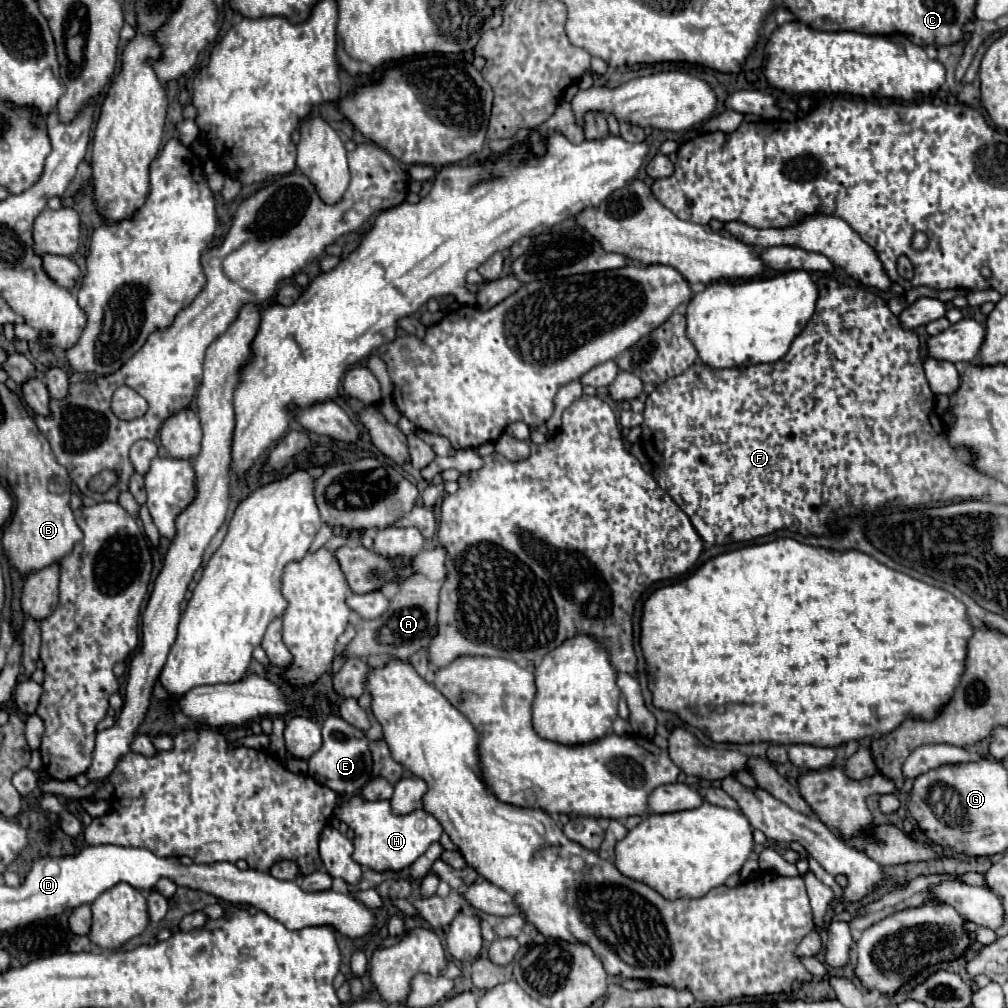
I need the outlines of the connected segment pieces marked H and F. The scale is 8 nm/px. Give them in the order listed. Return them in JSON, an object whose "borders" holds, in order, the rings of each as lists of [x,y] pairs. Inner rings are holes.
{"borders":[[[[354,795],[348,801],[342,799],[336,813],[354,831],[352,859],[374,871],[398,871],[412,865],[442,835],[442,825],[424,809],[416,809],[408,815],[394,815],[390,801],[364,801],[360,795]]],[[[818,275],[816,277],[820,297],[816,303],[816,313],[804,327],[804,331],[792,341],[788,353],[774,363],[758,363],[748,367],[734,367],[734,369],[712,369],[702,361],[696,361],[688,371],[678,377],[668,379],[666,383],[658,385],[654,393],[646,399],[644,409],[644,423],[642,423],[642,437],[640,445],[652,465],[652,475],[658,485],[672,495],[676,505],[690,517],[694,529],[706,543],[714,545],[730,545],[740,541],[752,541],[762,535],[770,535],[778,529],[790,529],[800,535],[830,535],[828,521],[844,511],[848,515],[858,515],[860,511],[878,509],[882,503],[886,507],[922,507],[934,501],[956,501],[956,499],[982,499],[986,497],[988,488],[1000,488],[995,485],[995,479],[990,475],[978,471],[974,467],[974,453],[968,447],[952,447],[948,443],[948,431],[934,411],[934,393],[924,377],[922,361],[920,361],[920,343],[914,331],[906,331],[900,327],[898,317],[888,309],[886,301],[864,287],[850,287],[834,277]]]]}

